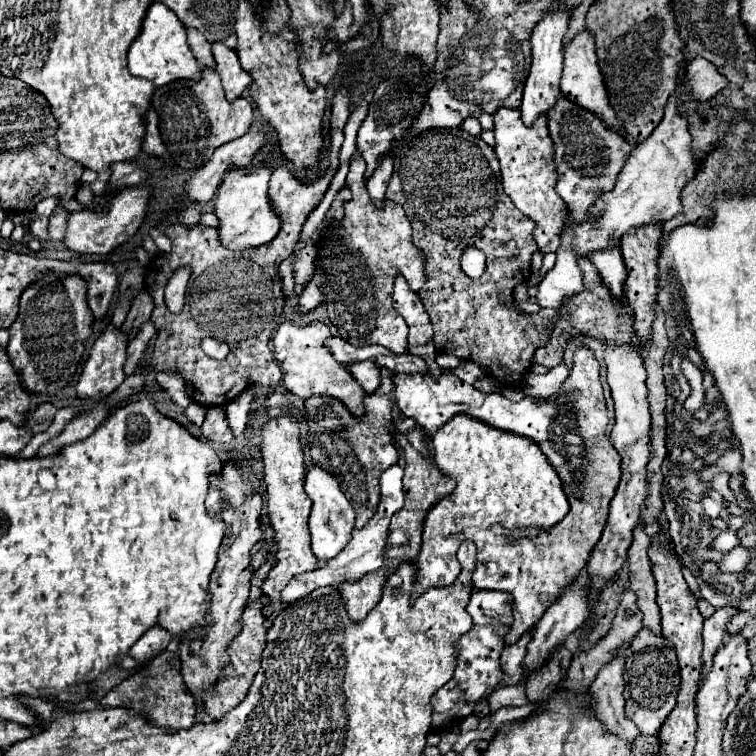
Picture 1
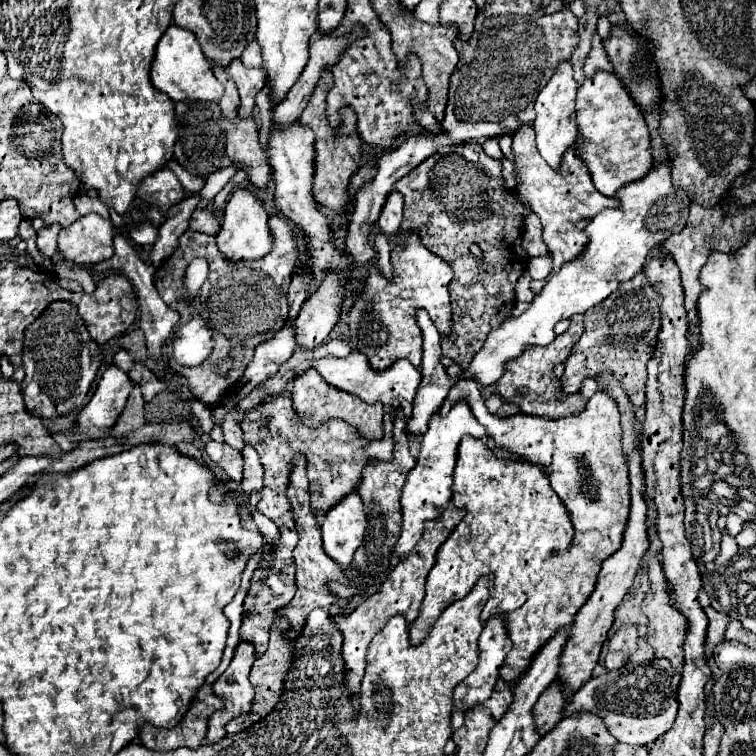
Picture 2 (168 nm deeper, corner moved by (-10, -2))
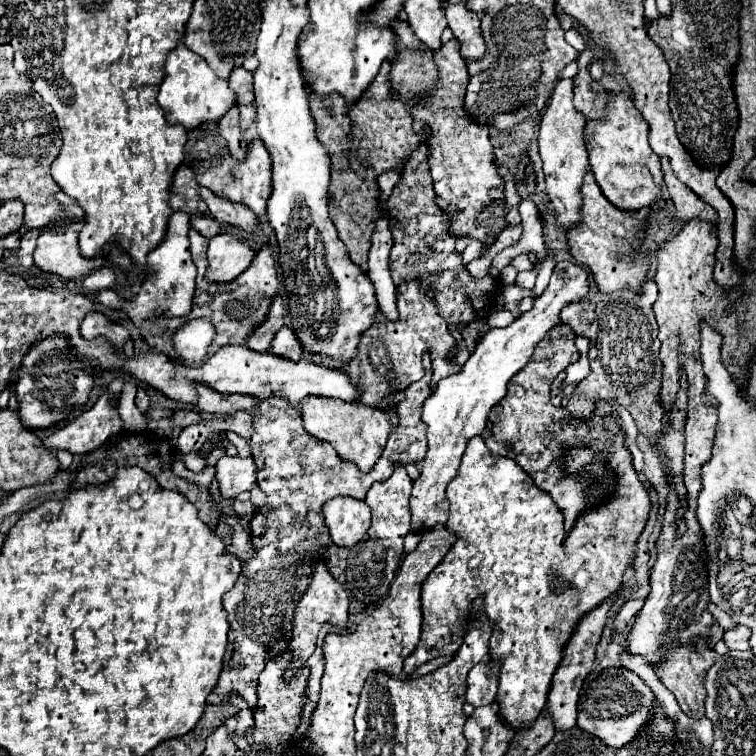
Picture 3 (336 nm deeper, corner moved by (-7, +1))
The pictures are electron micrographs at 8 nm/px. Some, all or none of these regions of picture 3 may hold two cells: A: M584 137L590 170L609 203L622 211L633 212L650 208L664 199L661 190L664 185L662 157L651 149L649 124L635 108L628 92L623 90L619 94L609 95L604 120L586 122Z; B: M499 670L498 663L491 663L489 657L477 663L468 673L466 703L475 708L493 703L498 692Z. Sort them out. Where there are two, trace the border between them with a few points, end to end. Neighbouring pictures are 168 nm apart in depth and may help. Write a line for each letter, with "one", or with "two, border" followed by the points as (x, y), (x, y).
A: one
B: one

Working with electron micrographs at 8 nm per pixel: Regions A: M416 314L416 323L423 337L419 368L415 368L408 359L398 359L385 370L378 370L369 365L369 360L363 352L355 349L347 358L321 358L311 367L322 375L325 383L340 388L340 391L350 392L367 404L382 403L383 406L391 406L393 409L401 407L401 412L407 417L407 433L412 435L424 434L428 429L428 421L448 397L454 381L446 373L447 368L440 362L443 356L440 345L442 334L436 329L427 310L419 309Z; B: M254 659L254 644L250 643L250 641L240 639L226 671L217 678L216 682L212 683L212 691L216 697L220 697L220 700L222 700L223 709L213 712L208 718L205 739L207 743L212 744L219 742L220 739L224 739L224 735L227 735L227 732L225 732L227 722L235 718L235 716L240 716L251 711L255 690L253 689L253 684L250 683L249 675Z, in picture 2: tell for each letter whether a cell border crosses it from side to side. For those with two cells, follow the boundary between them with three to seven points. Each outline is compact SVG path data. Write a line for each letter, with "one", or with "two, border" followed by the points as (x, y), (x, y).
A: two, border (420, 368), (421, 380), (415, 393), (412, 410), (408, 419)
B: one

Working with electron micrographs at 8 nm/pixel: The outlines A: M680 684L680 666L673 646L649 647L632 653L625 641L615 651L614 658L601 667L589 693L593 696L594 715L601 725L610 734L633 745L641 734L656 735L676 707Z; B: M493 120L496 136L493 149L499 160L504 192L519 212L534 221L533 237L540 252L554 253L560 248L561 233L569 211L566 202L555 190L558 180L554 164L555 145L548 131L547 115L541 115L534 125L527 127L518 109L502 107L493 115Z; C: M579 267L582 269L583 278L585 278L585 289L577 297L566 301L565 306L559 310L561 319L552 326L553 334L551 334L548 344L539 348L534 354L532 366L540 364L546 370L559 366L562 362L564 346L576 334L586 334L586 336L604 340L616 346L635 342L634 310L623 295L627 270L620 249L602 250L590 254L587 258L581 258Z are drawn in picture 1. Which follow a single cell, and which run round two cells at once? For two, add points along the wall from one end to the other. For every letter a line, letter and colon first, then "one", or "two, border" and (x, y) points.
A: two, border (630, 652), (625, 657), (621, 674), (623, 680), (624, 715), (641, 733)
B: one
C: two, border (589, 257), (609, 291), (615, 297), (623, 298)

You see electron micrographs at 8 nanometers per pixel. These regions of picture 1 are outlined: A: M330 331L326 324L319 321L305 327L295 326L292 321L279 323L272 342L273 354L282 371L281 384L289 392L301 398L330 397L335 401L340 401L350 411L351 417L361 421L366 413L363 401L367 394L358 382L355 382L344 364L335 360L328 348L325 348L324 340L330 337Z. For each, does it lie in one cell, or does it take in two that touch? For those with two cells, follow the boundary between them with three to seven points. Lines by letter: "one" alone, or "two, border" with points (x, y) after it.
A: one

